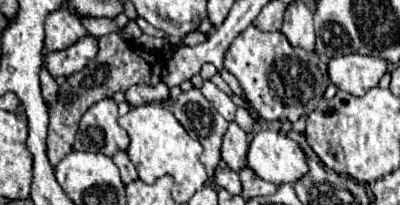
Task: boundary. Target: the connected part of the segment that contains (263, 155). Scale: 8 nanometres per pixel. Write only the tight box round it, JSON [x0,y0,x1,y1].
[247,129,309,185]

